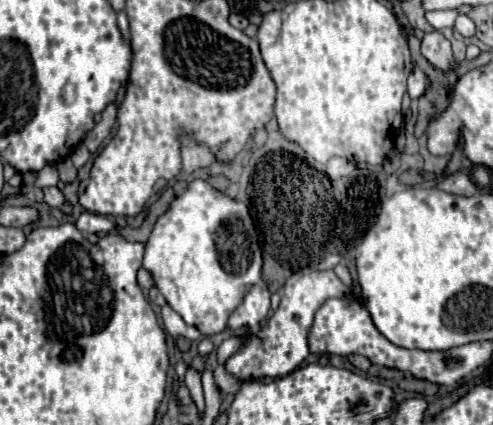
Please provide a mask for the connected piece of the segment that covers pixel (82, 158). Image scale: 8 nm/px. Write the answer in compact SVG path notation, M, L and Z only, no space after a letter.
M80 144L74 152L72 152L72 162L74 162L74 166L76 168L82 168L86 162L88 162L88 158L90 158L90 152L84 148L84 144Z

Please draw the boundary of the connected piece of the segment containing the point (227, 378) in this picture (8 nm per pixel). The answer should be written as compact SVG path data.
M218 366L218 368L214 370L214 380L216 380L216 386L220 388L220 392L224 392L224 394L236 394L238 388L240 388L240 382L234 380L234 378L224 370L224 366Z

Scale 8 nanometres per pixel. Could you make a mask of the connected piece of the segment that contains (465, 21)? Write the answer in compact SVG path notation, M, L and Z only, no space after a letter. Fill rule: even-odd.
M458 14L456 24L454 24L454 30L456 30L460 36L470 38L470 36L474 36L474 22L472 22L466 14Z

